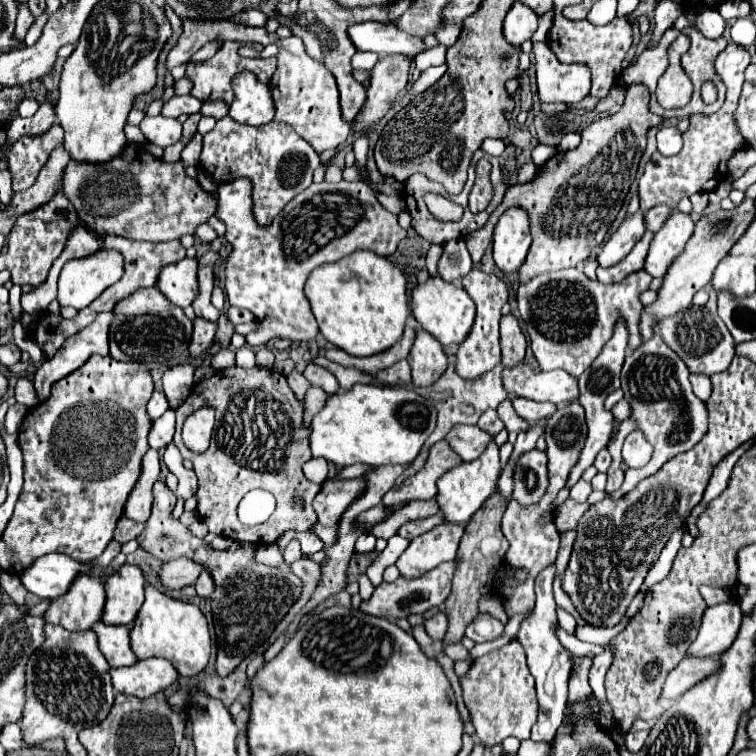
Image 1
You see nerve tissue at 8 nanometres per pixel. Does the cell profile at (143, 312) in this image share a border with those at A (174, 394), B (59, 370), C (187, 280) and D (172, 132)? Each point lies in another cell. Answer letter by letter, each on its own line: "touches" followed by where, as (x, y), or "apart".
A: touches (178, 364)
B: touches (109, 332)
C: touches (168, 298)
D: apart

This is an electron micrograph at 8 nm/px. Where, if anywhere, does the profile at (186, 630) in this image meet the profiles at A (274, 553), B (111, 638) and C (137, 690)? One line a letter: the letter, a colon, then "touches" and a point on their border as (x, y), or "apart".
A: apart
B: touches (130, 644)
C: touches (166, 659)

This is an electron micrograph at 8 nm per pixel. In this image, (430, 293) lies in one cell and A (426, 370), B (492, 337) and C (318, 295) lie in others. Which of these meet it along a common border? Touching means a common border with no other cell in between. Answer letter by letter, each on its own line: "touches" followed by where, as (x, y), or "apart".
A: touches (433, 336)
B: touches (475, 311)
C: touches (409, 300)

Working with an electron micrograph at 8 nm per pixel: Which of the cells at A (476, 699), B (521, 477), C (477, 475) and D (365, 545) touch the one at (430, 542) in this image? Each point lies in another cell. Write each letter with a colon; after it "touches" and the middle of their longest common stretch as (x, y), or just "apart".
A: apart
B: apart
C: touches (453, 525)
D: apart

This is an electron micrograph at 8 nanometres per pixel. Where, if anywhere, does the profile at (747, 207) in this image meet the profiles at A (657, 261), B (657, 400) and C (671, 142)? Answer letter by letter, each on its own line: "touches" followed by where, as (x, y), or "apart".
A: touches (682, 251)
B: touches (651, 337)
C: apart

